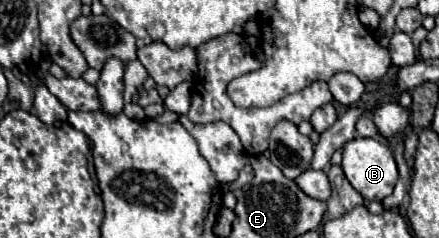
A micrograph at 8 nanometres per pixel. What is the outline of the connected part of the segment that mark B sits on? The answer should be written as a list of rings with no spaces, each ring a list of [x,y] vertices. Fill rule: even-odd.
[[[353,138],[343,146],[343,164],[341,164],[347,180],[351,186],[365,198],[365,200],[383,200],[393,194],[393,188],[399,180],[395,158],[389,146],[381,140],[373,138]]]

